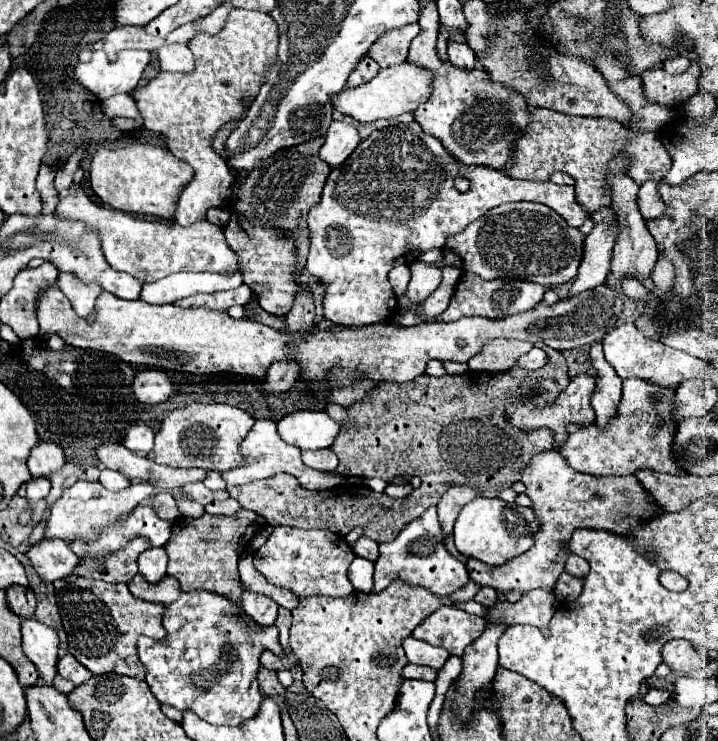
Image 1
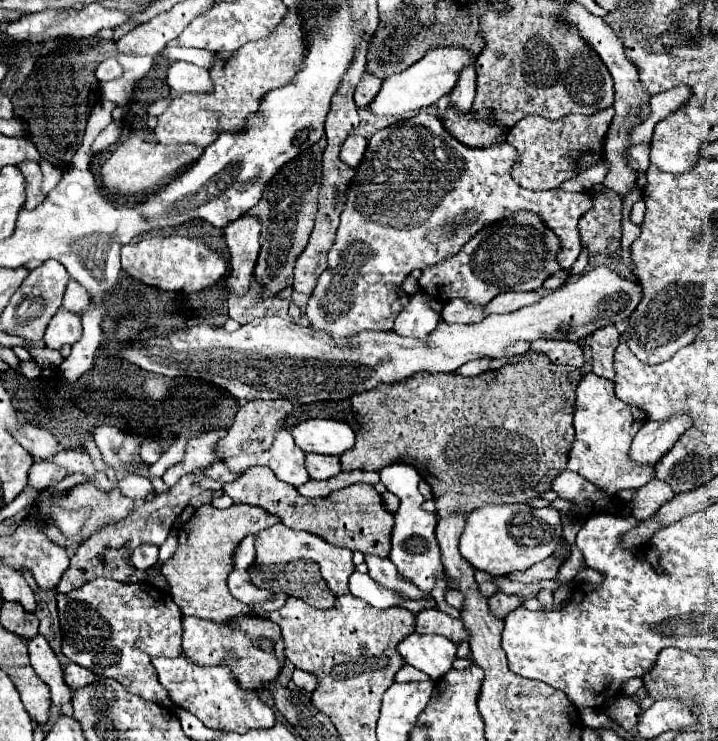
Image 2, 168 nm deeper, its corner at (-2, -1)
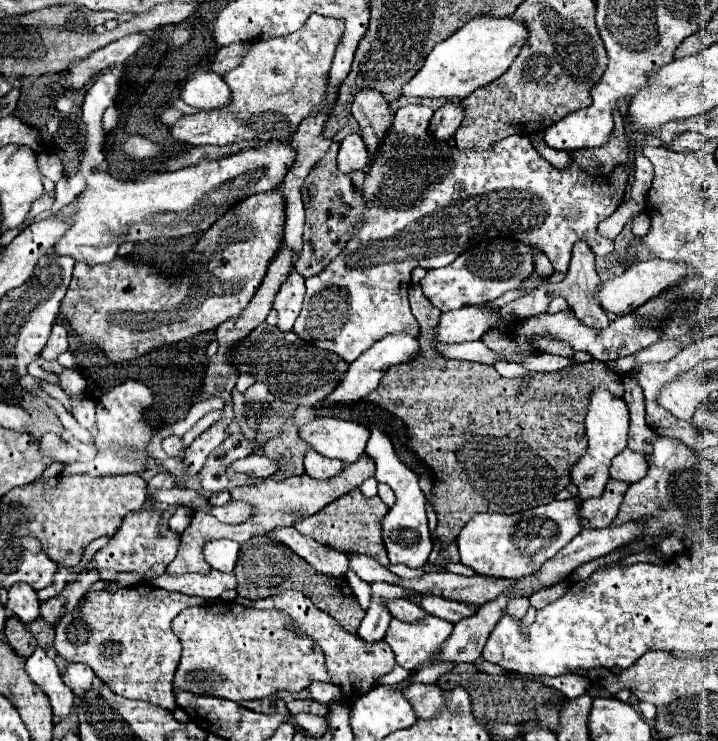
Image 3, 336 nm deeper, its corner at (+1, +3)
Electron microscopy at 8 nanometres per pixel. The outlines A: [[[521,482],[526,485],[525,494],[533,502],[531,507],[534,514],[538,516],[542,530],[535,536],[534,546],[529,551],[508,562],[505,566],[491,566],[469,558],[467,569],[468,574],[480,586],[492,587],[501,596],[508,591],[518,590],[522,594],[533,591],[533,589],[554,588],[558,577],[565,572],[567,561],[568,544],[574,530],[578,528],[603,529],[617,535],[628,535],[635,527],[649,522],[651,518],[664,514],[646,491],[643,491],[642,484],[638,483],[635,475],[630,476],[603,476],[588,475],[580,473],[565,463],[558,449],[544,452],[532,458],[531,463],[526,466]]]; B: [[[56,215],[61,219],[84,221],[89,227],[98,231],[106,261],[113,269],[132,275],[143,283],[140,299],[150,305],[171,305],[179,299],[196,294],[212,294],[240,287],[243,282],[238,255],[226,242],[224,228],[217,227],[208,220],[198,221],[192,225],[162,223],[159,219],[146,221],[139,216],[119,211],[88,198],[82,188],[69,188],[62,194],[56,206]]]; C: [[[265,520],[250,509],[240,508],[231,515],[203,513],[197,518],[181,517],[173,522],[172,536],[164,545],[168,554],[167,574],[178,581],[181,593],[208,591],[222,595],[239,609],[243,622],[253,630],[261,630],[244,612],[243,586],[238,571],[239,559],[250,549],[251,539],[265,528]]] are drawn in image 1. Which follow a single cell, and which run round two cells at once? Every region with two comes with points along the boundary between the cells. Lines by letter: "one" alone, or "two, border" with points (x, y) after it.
A: one
B: two, border (240, 272), (222, 274), (205, 271), (179, 271), (156, 281), (143, 284)
C: one

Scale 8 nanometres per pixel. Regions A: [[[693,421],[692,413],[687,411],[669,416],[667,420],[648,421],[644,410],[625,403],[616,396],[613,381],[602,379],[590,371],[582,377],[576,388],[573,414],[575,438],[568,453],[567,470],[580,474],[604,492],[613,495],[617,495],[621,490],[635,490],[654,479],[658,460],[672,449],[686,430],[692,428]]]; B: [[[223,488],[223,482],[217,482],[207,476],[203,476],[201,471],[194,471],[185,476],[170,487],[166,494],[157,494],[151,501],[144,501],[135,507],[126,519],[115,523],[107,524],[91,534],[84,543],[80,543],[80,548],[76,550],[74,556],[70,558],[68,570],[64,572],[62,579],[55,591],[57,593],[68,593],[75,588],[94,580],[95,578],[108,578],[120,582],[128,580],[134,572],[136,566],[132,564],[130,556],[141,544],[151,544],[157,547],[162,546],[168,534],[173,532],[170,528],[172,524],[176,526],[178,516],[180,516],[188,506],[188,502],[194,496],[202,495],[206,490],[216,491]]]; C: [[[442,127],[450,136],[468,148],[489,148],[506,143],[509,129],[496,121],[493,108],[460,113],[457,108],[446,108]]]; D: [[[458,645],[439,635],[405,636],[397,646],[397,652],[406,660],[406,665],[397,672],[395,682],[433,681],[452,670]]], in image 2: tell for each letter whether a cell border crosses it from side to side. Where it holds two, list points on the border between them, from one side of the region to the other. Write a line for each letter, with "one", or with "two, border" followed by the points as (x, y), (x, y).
A: two, border (647, 421), (633, 437), (628, 454), (637, 462), (655, 464)
B: one
C: one
D: two, border (407, 663), (423, 671), (429, 678)

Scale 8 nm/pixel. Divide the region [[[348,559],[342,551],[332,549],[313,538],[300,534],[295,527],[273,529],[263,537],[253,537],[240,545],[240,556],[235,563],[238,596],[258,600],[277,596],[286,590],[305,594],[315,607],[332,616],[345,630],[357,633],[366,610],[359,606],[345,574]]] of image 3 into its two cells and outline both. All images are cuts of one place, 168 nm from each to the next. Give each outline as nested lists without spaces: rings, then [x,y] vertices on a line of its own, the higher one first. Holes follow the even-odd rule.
[[[295,527],[273,529],[266,534],[271,540],[285,544],[295,554],[301,556],[315,570],[327,576],[345,577],[348,571],[348,559],[342,551],[332,549],[313,538],[300,534]]]
[[[253,537],[240,545],[240,556],[235,563],[234,573],[237,580],[235,591],[238,592],[238,596],[251,601],[277,596],[286,590],[298,590],[305,594],[315,607],[332,616],[342,628],[352,633],[357,633],[365,617],[366,610],[359,606],[346,577],[337,578],[318,572],[291,548],[269,537]]]

